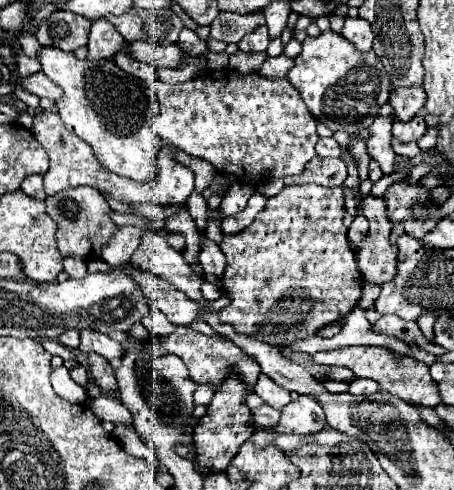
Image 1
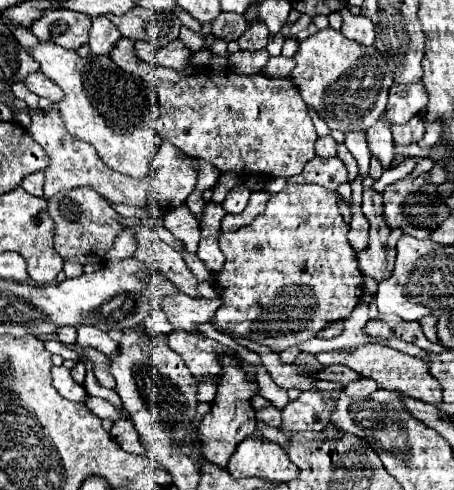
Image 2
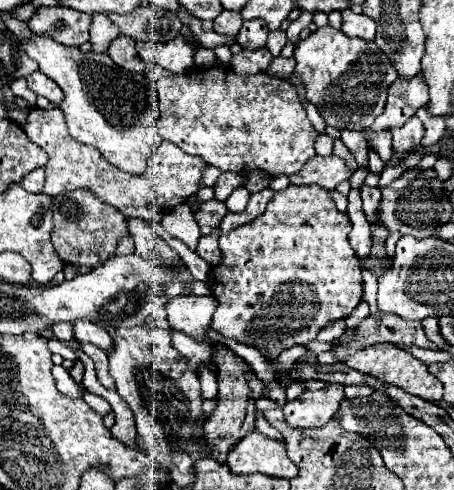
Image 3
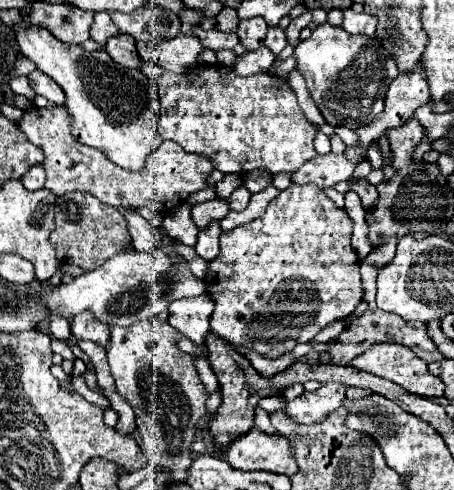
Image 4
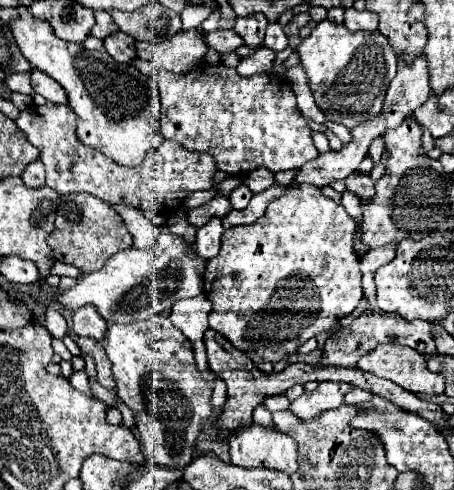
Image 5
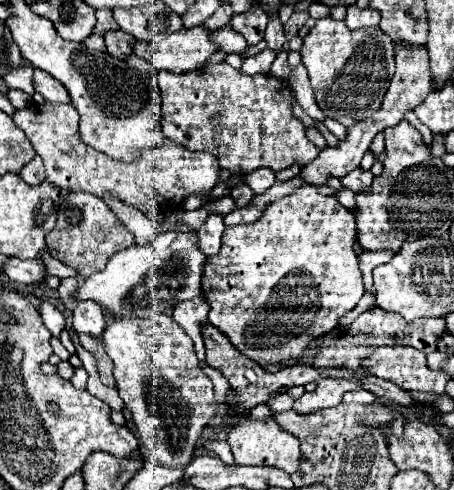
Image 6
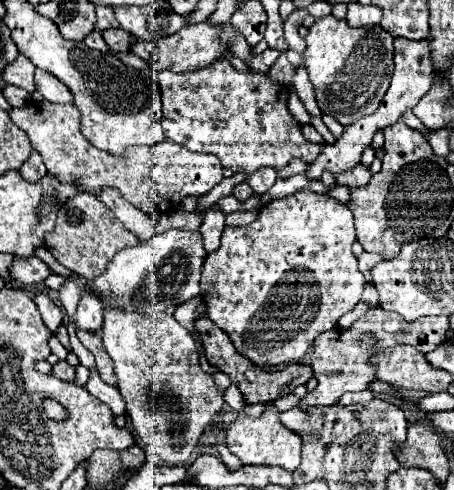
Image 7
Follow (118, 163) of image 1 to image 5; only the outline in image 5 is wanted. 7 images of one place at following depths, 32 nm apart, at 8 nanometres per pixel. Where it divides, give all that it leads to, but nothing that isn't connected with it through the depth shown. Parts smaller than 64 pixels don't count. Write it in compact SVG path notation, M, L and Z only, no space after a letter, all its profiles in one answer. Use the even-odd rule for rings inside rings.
M16 6L16 10L18 10L18 18L10 20L8 24L12 28L16 44L20 46L20 52L34 68L46 72L48 76L52 76L56 82L60 82L64 86L64 90L68 94L68 106L78 116L76 134L86 146L100 150L102 154L106 154L108 158L112 158L118 164L138 166L150 150L158 148L164 142L164 138L160 136L160 96L158 96L154 78L142 74L140 70L136 70L128 64L120 64L120 62L112 60L112 56L108 56L108 52L94 50L92 58L90 58L90 56L86 56L86 50L82 44L72 44L72 42L60 40L52 32L52 26L48 26L48 22L36 20L26 6Z

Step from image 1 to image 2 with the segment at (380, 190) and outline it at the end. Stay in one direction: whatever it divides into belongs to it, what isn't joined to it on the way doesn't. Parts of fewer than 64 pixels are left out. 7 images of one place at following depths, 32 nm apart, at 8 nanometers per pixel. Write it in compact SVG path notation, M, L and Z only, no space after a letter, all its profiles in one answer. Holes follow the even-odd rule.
M410 157L400 163L397 167L391 167L387 170L384 170L382 176L374 184L374 190L382 193L386 186L404 178L406 175L411 173L416 167L416 164L416 158Z

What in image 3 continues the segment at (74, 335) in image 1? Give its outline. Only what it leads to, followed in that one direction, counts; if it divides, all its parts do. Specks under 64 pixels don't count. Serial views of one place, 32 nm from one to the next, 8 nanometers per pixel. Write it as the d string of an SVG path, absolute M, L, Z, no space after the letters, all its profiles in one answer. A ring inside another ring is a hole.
M54 322L52 324L52 334L54 334L54 338L58 338L62 342L70 342L74 338L72 324L68 324L68 322Z

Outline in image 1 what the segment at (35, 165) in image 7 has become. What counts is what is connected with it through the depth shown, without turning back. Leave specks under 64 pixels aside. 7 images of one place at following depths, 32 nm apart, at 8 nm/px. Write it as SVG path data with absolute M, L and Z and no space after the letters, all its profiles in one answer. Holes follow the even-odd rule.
M32 174L32 176L28 176L28 178L24 178L24 182L22 182L22 190L24 190L28 196L32 196L32 198L44 200L46 194L44 194L44 188L42 188L42 180L44 180L42 174Z

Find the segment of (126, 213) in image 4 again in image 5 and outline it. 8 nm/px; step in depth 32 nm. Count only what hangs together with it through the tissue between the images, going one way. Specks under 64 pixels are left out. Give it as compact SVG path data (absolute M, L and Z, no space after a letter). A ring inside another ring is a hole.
M114 204L112 208L116 208L116 212L120 214L120 218L124 220L128 232L134 236L134 246L136 248L150 248L158 234L160 228L154 226L140 210L132 208L132 206L124 206L124 204Z

